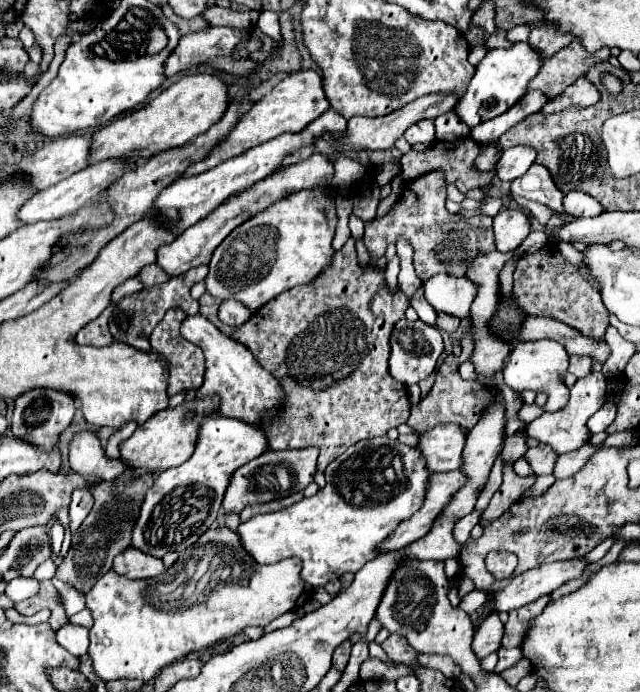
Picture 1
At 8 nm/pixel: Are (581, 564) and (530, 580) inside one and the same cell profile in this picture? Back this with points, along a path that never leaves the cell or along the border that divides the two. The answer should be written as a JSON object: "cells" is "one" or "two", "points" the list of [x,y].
{"cells":"one","points":[[556,574]]}

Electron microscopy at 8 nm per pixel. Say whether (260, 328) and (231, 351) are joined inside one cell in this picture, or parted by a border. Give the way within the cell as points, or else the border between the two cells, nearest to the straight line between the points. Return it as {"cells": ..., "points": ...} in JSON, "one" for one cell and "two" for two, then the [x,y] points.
{"cells":"two","points":[[200,313],[225,335],[232,337],[235,341],[245,345],[247,349],[250,349],[255,359],[261,364],[261,367],[278,378],[280,383]]}

